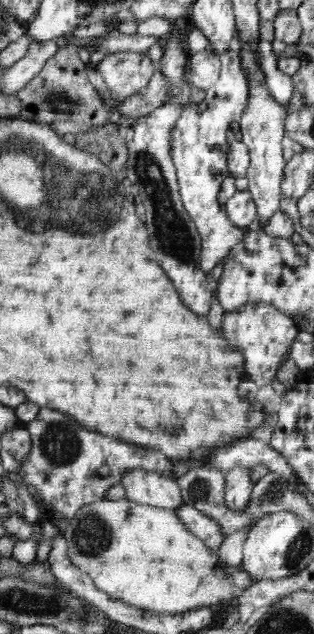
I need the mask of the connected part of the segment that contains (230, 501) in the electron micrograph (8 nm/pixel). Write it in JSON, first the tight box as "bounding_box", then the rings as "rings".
{"bounding_box":[225,469,254,512],"rings":[[[248,469],[230,470],[225,480],[225,505],[231,512],[244,512],[250,506],[254,482]]]}

